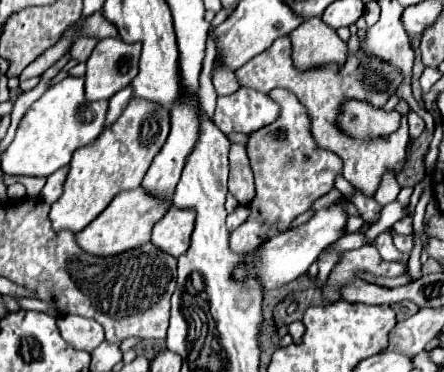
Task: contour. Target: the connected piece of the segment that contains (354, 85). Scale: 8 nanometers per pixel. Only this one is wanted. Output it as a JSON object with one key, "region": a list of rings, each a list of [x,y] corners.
{"region":[[[365,28],[357,30],[361,48],[359,48],[357,54],[349,52],[347,62],[343,66],[325,64],[325,66],[317,66],[317,70],[311,68],[311,70],[301,72],[293,66],[289,36],[281,36],[273,42],[271,48],[267,48],[259,56],[251,58],[235,74],[241,82],[241,86],[245,86],[245,88],[253,88],[253,90],[259,90],[259,92],[273,90],[273,88],[291,90],[299,98],[299,102],[303,102],[303,106],[307,106],[307,110],[309,110],[309,116],[311,116],[311,122],[313,122],[315,142],[319,142],[321,148],[335,152],[343,160],[343,172],[341,174],[345,176],[345,180],[349,180],[365,196],[371,196],[379,188],[379,182],[381,182],[381,176],[385,174],[385,170],[389,170],[389,168],[393,172],[401,170],[409,142],[409,125],[407,115],[403,115],[399,129],[386,137],[389,140],[383,140],[383,138],[375,138],[375,140],[349,138],[337,126],[339,106],[343,102],[361,100],[361,102],[369,102],[373,106],[383,106],[403,82],[403,76],[401,76],[397,66],[393,66],[389,62],[383,62],[377,56],[371,56],[371,54],[365,52],[365,46],[363,46],[365,34],[367,34]]]}

